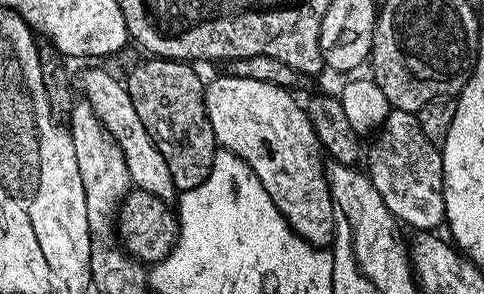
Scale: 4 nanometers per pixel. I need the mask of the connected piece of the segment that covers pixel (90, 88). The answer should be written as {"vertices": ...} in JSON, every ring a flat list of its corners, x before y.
{"vertices":[[89,69,81,79,81,87,82,96,95,111,95,115,99,116,100,122,107,127,107,131,110,131,111,137,119,143,127,162,130,184,172,204,179,195,174,177,168,170,166,159,160,155,153,140,147,135,146,127,140,122,135,105,131,102,128,86,103,69]]}

